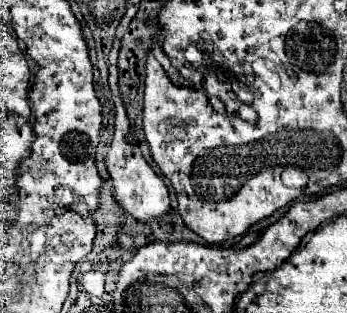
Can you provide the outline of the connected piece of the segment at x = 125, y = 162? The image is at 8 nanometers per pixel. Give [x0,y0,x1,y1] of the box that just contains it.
[106,36,170,220]

